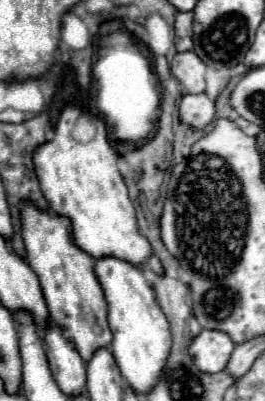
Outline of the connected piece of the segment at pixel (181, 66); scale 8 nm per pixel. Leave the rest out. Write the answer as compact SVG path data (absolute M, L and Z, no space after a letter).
M195 52L177 54L171 62L173 76L179 80L183 92L187 94L201 94L205 92L205 74L207 66Z

